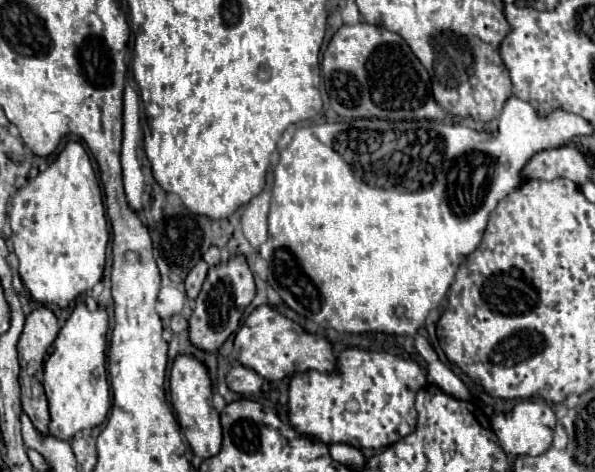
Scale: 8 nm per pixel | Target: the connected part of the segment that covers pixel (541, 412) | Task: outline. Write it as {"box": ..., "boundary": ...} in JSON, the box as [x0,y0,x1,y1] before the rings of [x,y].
{"box":[491,400,557,456],"boundary":[[[535,400],[517,402],[511,412],[497,412],[491,418],[493,432],[497,434],[503,450],[513,456],[521,456],[521,454],[539,456],[541,452],[547,452],[547,448],[551,446],[551,440],[553,440],[555,422],[557,422],[557,418],[555,418],[553,410],[545,402],[535,402]]]}

